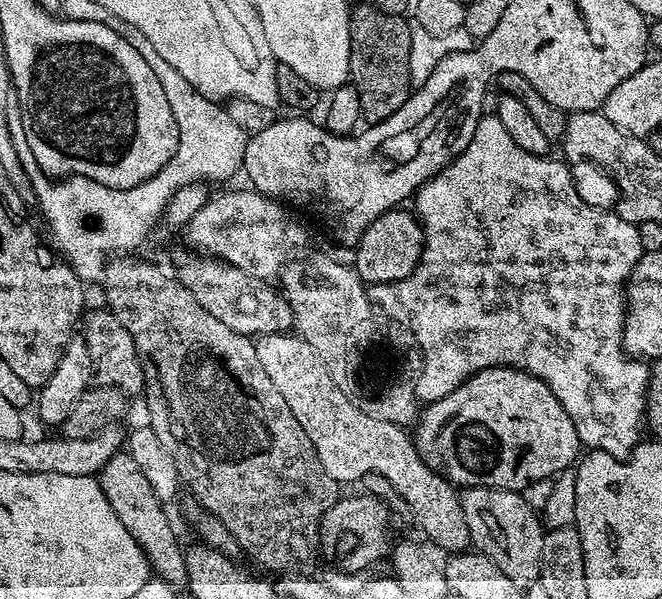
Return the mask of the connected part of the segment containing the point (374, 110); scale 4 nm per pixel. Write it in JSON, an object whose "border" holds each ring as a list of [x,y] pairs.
{"border":[[[371,2],[355,5],[350,22],[350,82],[358,90],[360,115],[368,124],[377,124],[394,110],[398,110],[406,103],[414,85],[410,78],[410,42],[412,41],[413,25],[404,21],[403,15],[386,14],[382,9],[376,8]]]}

